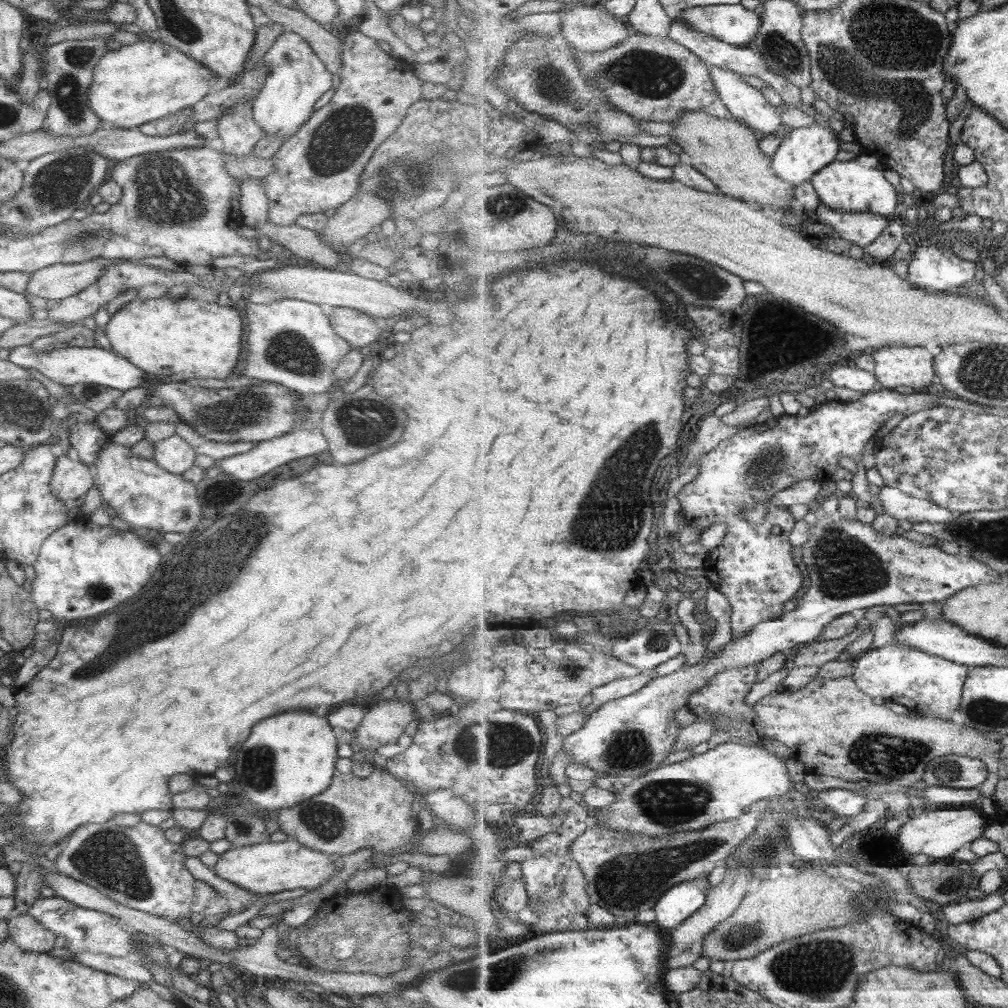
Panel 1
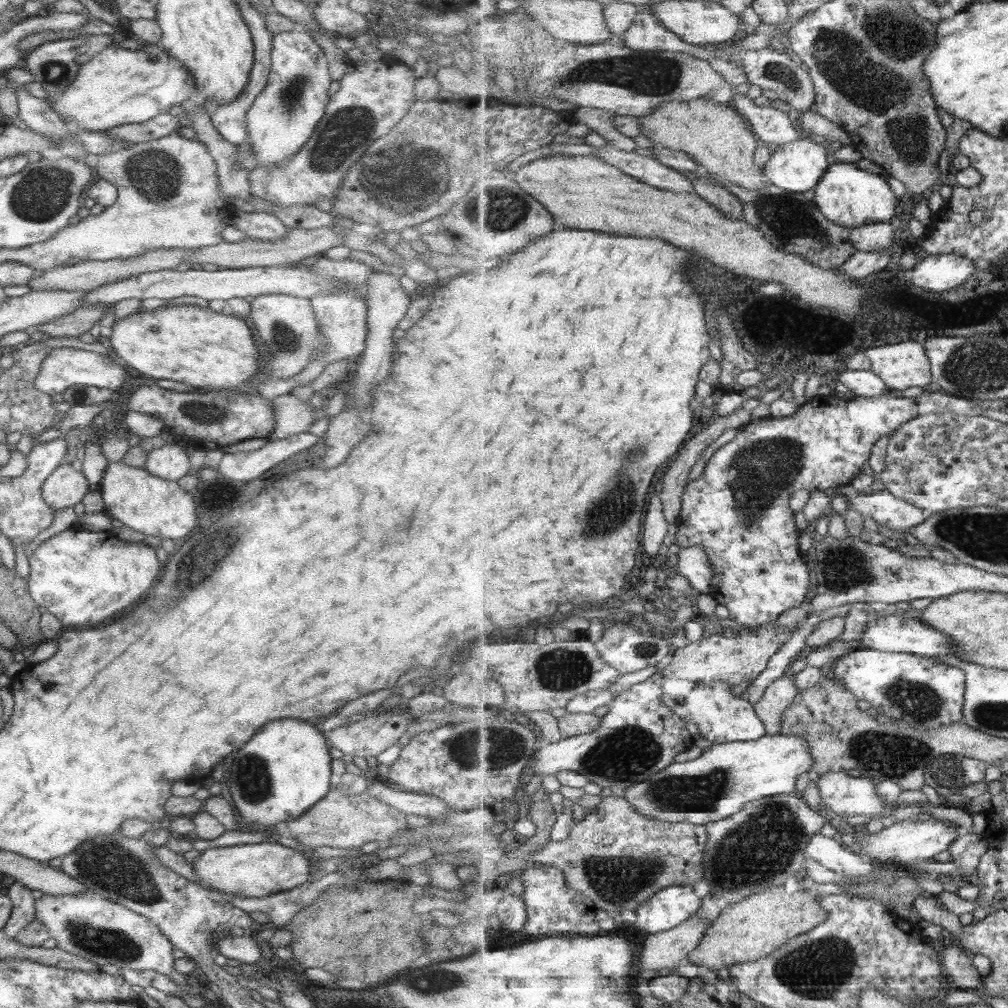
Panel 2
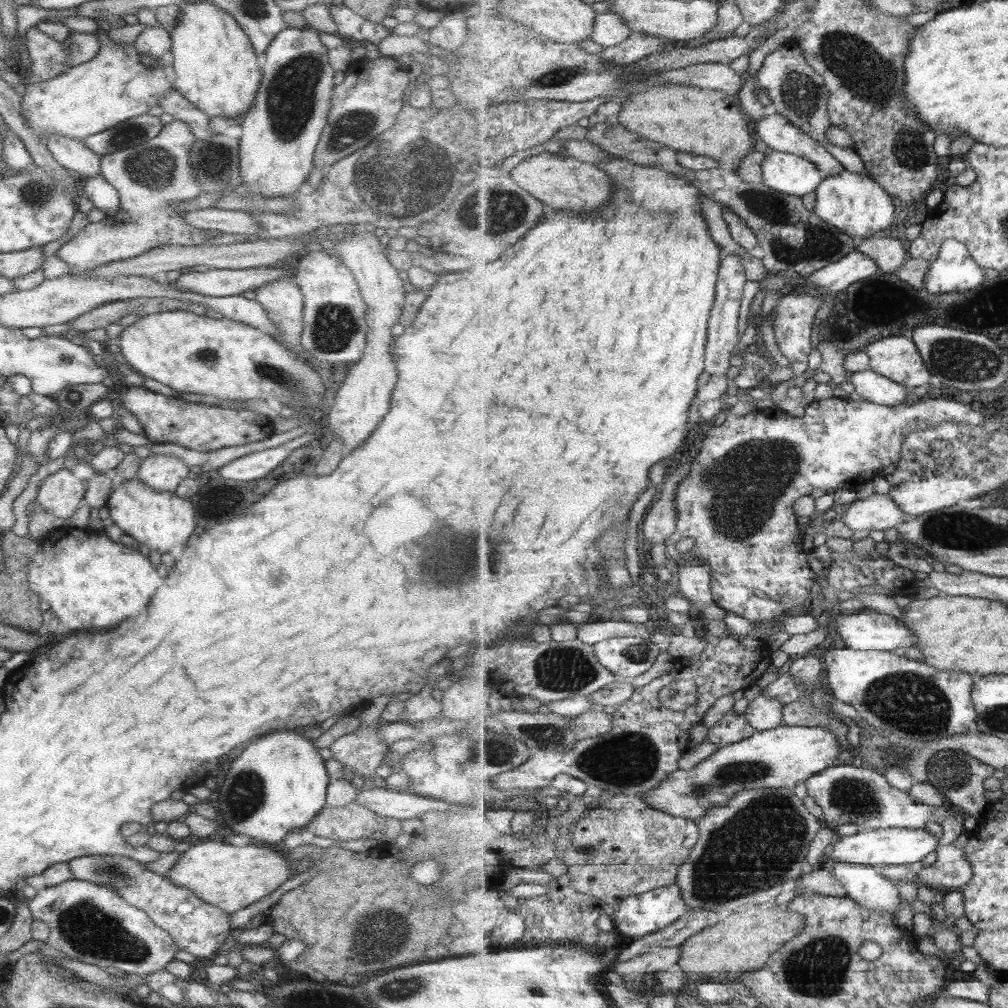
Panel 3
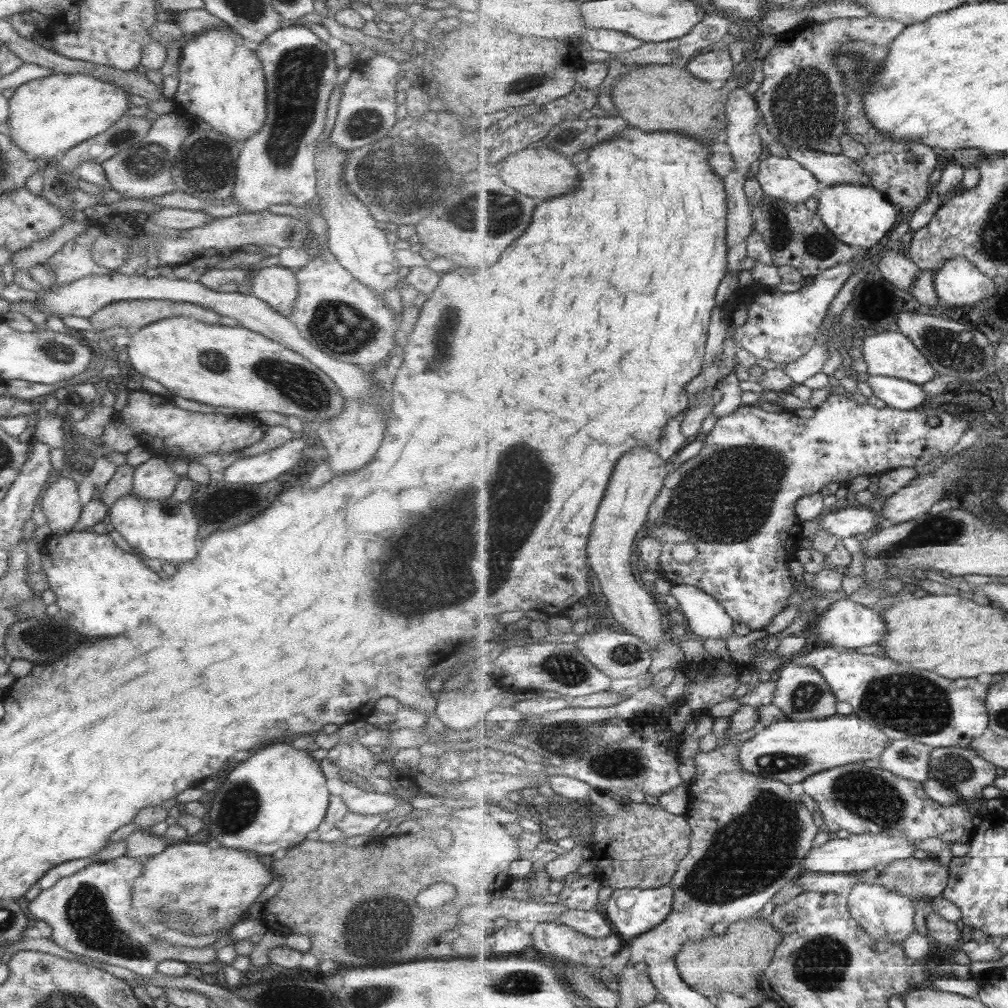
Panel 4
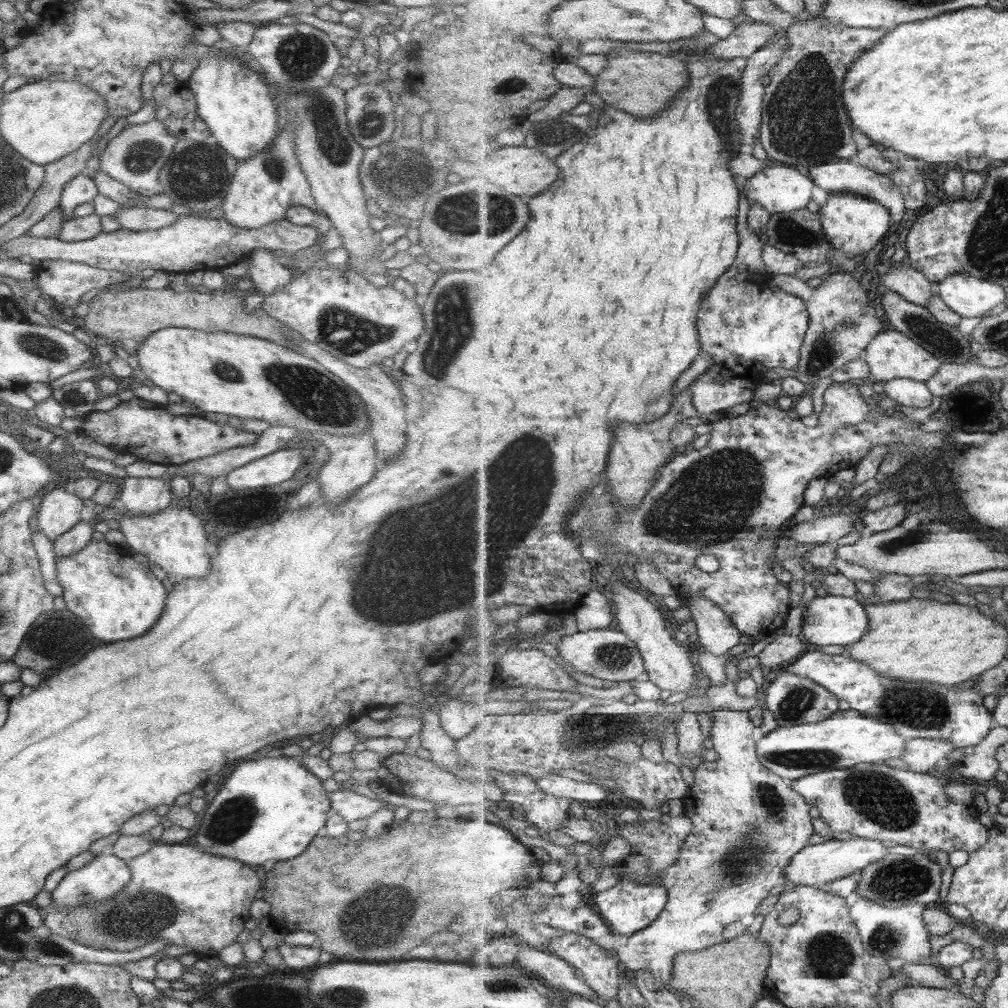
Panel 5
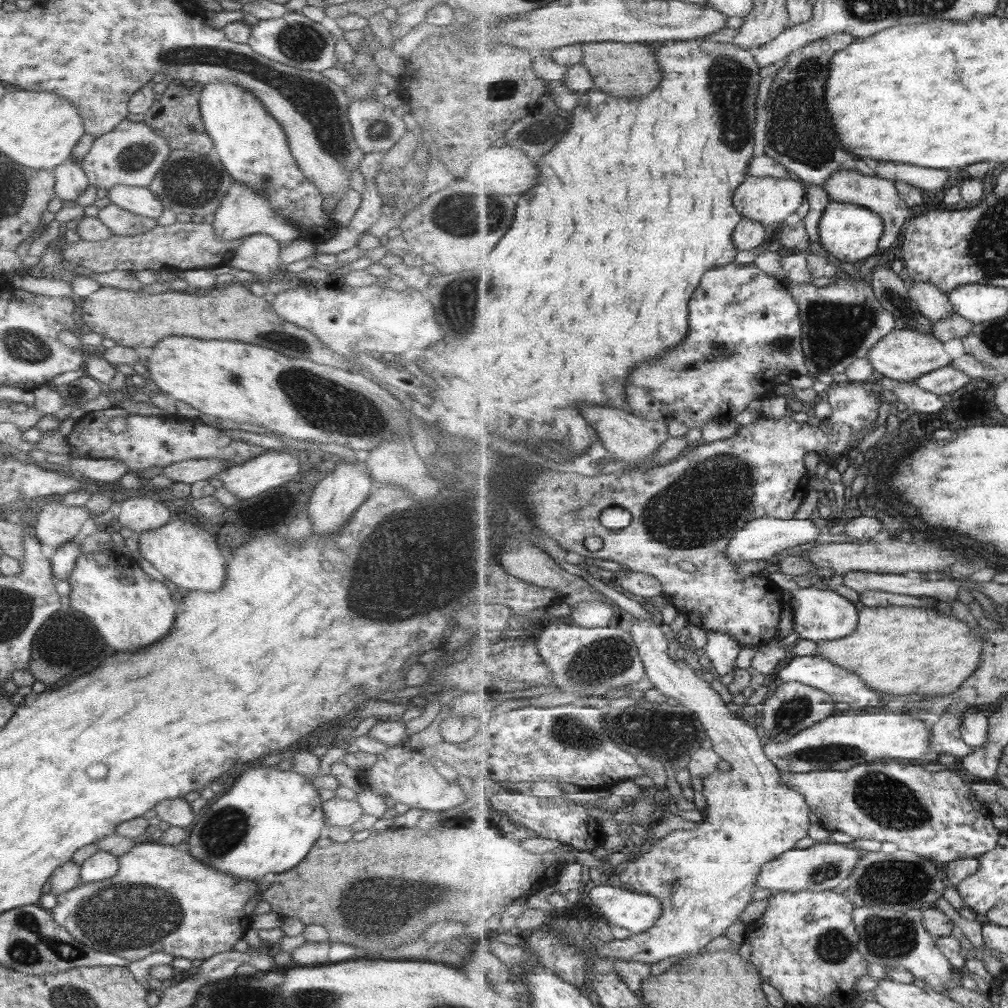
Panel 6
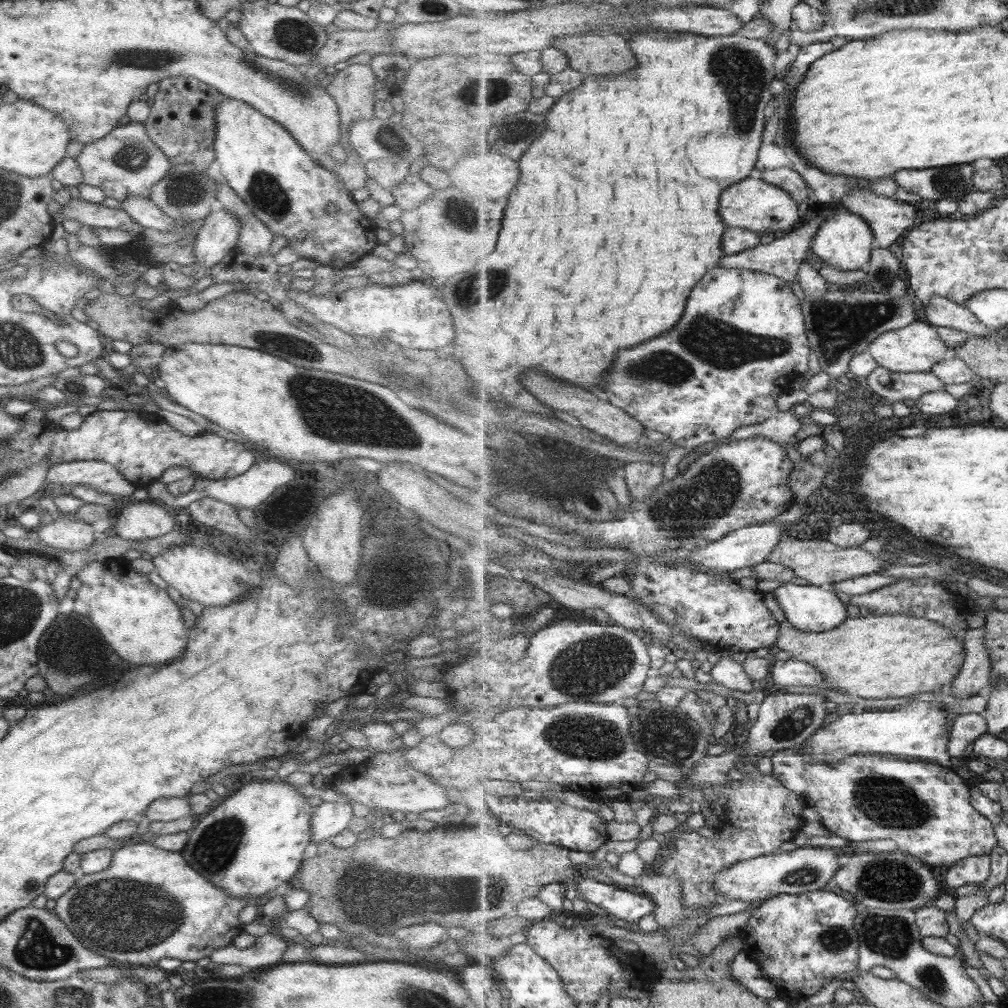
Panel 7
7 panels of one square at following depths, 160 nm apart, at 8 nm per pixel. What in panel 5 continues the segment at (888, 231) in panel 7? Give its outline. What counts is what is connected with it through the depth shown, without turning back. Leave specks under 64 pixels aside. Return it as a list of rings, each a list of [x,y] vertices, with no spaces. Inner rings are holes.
[[[836,158],[835,160],[824,161],[823,164],[815,164],[809,168],[811,178],[814,183],[827,193],[833,192],[850,192],[851,194],[861,194],[867,198],[872,198],[878,201],[879,204],[890,209],[892,216],[892,230],[896,228],[897,224],[903,220],[905,214],[906,202],[904,201],[903,193],[898,184],[893,182],[891,177],[879,174],[864,166],[857,166],[851,164],[850,159]]]

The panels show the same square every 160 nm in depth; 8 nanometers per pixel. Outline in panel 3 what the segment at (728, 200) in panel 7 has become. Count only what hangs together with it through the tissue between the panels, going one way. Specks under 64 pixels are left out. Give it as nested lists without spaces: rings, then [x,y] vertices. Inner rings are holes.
[[[772,151],[761,166],[762,182],[791,196],[805,196],[816,192],[826,179],[817,164],[813,164],[805,156],[789,152]]]

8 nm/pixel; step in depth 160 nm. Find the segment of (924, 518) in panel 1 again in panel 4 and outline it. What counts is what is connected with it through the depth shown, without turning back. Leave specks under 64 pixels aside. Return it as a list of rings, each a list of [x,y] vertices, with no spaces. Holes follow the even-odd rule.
[[[841,505],[837,510],[823,514],[819,518],[819,525],[841,539],[857,534],[868,536],[878,527],[877,513],[869,507]]]

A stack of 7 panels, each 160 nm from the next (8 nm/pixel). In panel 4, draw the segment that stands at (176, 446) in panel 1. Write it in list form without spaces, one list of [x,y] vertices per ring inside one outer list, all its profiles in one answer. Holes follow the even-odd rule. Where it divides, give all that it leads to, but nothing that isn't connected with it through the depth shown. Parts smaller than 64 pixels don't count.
[[[151,456],[134,467],[130,494],[141,500],[161,500],[171,496],[179,478],[163,458]]]

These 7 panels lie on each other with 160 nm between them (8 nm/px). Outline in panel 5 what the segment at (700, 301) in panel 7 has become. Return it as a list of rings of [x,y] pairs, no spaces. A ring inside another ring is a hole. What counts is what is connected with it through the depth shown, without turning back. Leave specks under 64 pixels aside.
[[[735,266],[729,268],[723,276],[715,283],[715,288],[711,288],[711,292],[707,293],[707,298],[703,300],[703,308],[699,310],[699,320],[698,320],[698,330],[701,334],[702,352],[709,353],[711,355],[712,364],[711,367],[705,370],[701,375],[699,375],[688,387],[690,388],[692,394],[692,401],[695,408],[702,414],[715,414],[723,413],[725,414],[733,406],[739,406],[744,402],[753,402],[755,398],[755,388],[759,383],[759,378],[761,377],[761,372],[766,371],[771,368],[783,368],[783,369],[794,369],[797,370],[800,364],[800,359],[802,356],[802,346],[806,340],[807,330],[810,328],[811,322],[811,312],[807,309],[807,302],[805,299],[795,296],[794,293],[787,293],[783,291],[779,284],[775,284],[775,280],[772,279],[771,274],[760,273],[755,271],[739,272],[739,268]]]

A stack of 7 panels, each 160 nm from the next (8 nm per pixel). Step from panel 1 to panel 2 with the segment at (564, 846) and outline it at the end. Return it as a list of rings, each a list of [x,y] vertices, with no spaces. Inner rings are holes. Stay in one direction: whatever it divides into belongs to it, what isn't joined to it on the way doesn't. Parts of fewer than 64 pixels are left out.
[[[544,865],[543,867],[527,868],[521,872],[520,878],[523,886],[519,889],[524,897],[528,920],[523,932],[531,936],[595,936],[601,934],[601,928],[597,926],[595,908],[592,902],[583,893],[571,888],[566,883],[564,872]]]

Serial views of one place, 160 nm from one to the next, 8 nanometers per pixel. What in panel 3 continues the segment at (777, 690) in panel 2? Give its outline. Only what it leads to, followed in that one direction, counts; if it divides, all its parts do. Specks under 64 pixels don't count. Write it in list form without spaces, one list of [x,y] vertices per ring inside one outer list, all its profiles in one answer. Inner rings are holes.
[[[761,693],[749,703],[746,710],[747,720],[757,731],[771,730],[785,725],[783,721],[783,703],[778,698]]]

